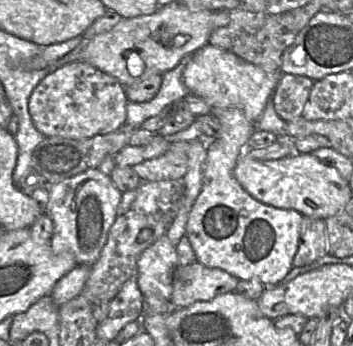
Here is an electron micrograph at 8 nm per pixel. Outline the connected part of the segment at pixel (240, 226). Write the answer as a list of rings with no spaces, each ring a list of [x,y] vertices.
[[[210,44],[202,46],[190,55],[182,74],[182,80],[190,93],[205,100],[210,114],[217,118],[221,126],[218,137],[205,138],[207,160],[203,187],[190,211],[185,235],[201,264],[220,268],[240,280],[258,280],[265,286],[278,285],[293,267],[292,261],[299,245],[303,215],[293,209],[279,209],[256,200],[235,179],[234,169],[249,138],[255,132],[256,123],[281,75],[280,70],[265,71],[228,50]]]

